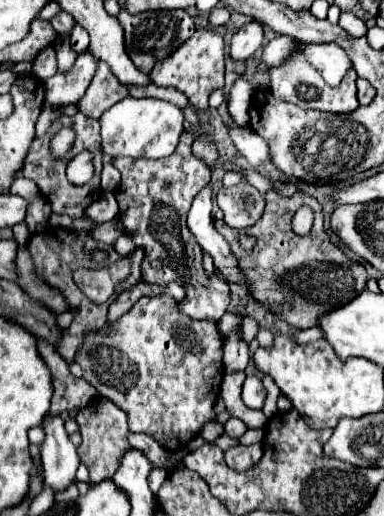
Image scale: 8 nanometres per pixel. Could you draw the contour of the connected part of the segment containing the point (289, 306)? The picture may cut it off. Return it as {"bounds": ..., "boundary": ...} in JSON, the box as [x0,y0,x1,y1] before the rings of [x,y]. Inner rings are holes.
{"bounds":[216,192,366,328],"boundary":[[[276,192],[266,194],[266,210],[262,218],[258,224],[244,230],[246,234],[258,238],[258,244],[252,252],[244,252],[238,246],[236,240],[240,232],[230,230],[224,220],[216,220],[216,230],[220,230],[220,234],[232,246],[232,252],[242,262],[242,270],[250,274],[250,282],[254,282],[254,290],[250,290],[252,298],[256,298],[268,310],[276,312],[294,328],[312,328],[322,314],[350,302],[366,286],[366,268],[346,258],[346,254],[330,240],[324,230],[322,204],[306,192],[298,192],[290,198],[278,196]],[[300,206],[310,206],[314,210],[314,226],[306,236],[298,236],[290,228],[294,212]]]}

